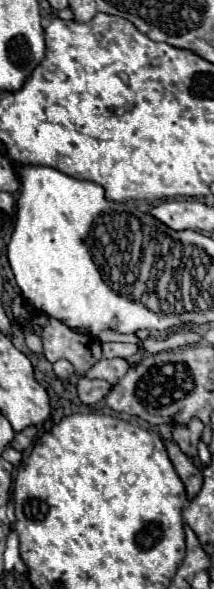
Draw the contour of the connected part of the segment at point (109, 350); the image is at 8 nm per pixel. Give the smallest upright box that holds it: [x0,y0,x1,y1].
[103,342,137,358]

